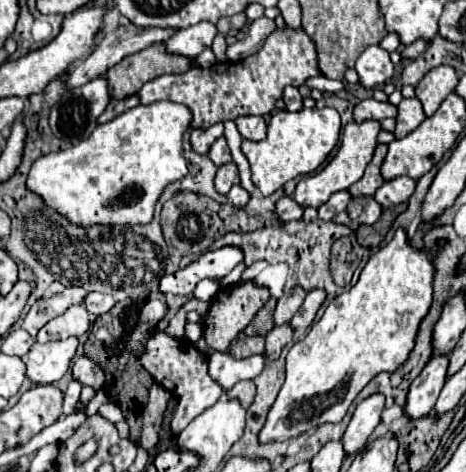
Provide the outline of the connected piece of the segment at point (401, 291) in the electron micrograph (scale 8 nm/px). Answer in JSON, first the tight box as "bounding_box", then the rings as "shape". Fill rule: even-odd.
{"bounding_box":[259,229,435,443],"shape":[[[397,229],[395,237],[367,261],[359,275],[359,281],[349,291],[337,295],[325,309],[323,317],[317,323],[313,323],[307,337],[289,349],[285,357],[287,377],[267,415],[267,423],[259,433],[261,443],[287,441],[289,437],[297,437],[299,433],[309,431],[321,421],[339,423],[345,417],[353,399],[375,375],[383,371],[393,373],[407,361],[411,349],[415,347],[419,325],[423,317],[429,313],[433,301],[433,257],[435,253],[429,249],[411,247],[407,233],[403,229]]]}

